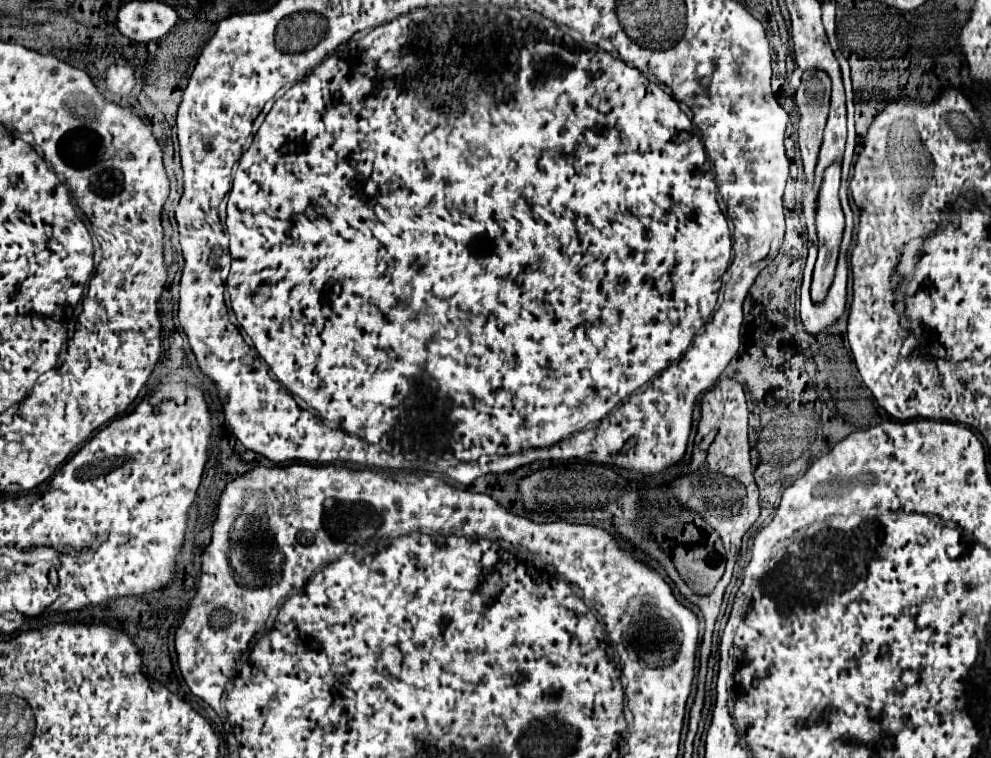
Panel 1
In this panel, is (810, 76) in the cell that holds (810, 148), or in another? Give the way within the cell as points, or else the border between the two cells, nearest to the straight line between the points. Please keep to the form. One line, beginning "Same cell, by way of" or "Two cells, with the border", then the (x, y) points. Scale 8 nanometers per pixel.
Same cell, by way of (816, 112)

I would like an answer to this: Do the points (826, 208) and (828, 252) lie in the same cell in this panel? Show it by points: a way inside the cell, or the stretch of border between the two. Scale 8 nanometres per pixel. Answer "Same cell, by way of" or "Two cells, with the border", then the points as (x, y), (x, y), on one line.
Same cell, by way of (831, 230)

